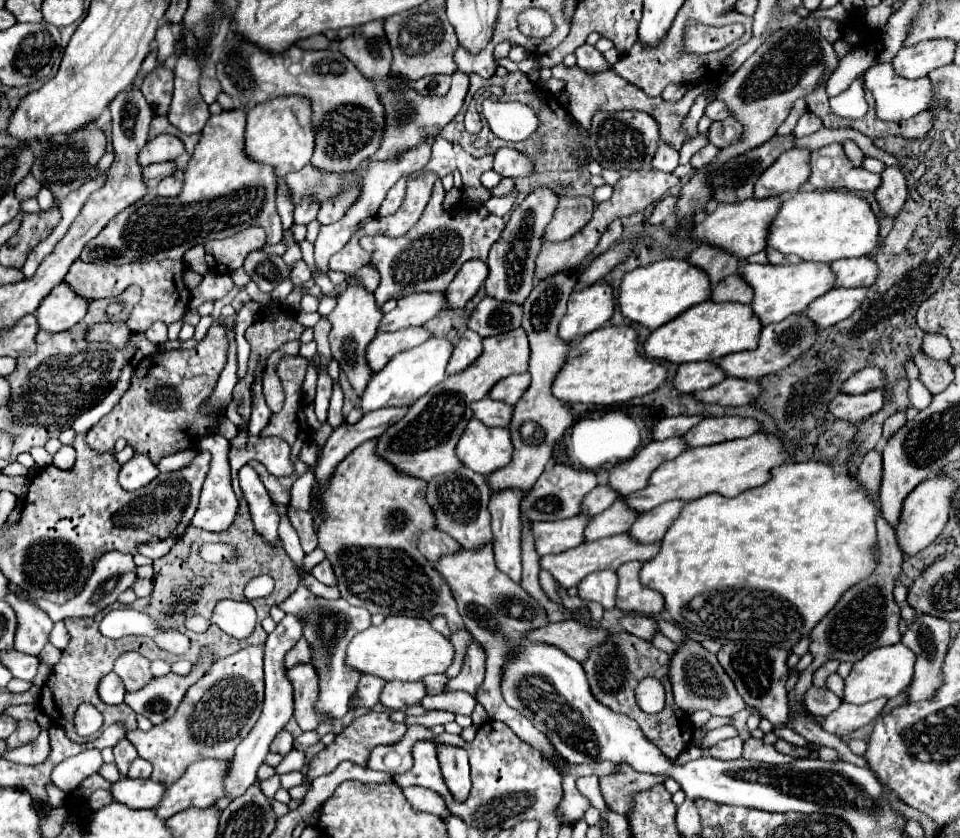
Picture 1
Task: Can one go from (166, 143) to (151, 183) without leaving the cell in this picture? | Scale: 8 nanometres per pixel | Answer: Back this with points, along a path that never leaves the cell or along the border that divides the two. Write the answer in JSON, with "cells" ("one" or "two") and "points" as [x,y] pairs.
{"cells":"two","points":[[143,167],[160,162],[175,161]]}

